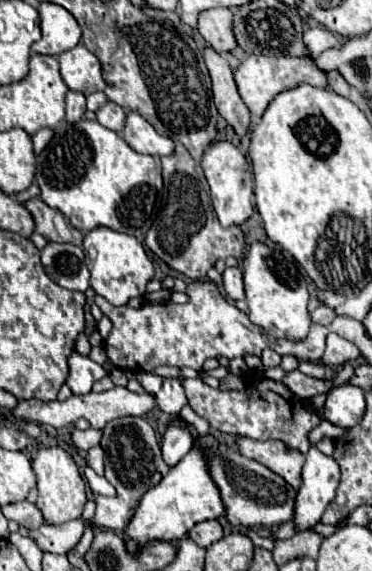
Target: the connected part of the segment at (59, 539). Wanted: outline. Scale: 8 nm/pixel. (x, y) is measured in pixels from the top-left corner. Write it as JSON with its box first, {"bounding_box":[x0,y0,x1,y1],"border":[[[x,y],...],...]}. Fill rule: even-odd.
{"bounding_box":[30,518,86,554],"border":[[[78,518],[60,526],[42,526],[38,528],[38,532],[30,532],[30,536],[40,546],[42,552],[68,554],[80,542],[84,530],[86,526],[82,518]]]}

